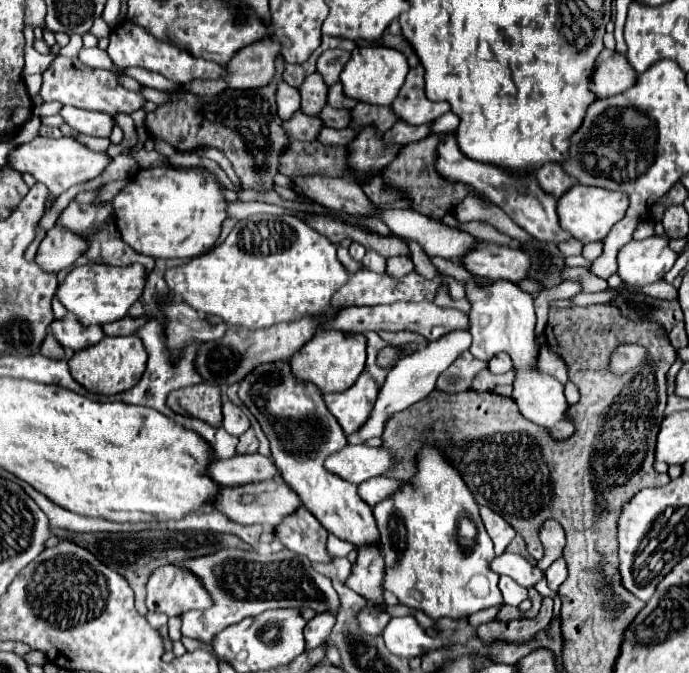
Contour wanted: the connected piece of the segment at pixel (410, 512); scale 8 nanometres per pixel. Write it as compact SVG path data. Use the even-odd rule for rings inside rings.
M427 447L417 461L419 471L409 485L373 507L385 559L385 589L395 593L403 605L423 611L433 621L443 617L461 621L473 611L503 601L497 587L499 575L489 569L489 561L495 557L493 541L481 523L471 491L445 457ZM463 517L477 527L473 541L461 541L459 537L459 521Z

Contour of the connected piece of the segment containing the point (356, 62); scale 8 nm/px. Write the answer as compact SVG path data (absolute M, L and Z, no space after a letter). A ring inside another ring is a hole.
M367 45L351 51L351 59L341 73L341 83L345 95L353 99L377 105L391 105L393 97L397 97L397 91L405 81L405 73L409 73L409 63L405 61L403 53L397 53L397 49L389 49L383 45Z

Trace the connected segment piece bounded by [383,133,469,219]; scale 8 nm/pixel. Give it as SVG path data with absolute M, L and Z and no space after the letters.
M437 133L437 135L429 135L421 141L415 141L413 145L405 145L399 151L399 155L395 157L395 161L391 165L387 165L383 171L383 179L387 183L401 187L409 193L409 197L413 201L413 209L417 209L417 213L423 213L433 219L443 219L447 213L453 213L455 207L469 193L469 187L465 183L447 183L447 179L441 173L437 173L437 169L435 169L437 145L441 143L443 137L445 137L445 133Z

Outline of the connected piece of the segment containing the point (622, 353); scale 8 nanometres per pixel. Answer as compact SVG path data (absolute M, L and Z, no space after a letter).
M621 344L610 359L611 371L623 374L638 366L638 358L648 358L647 351L638 344Z

